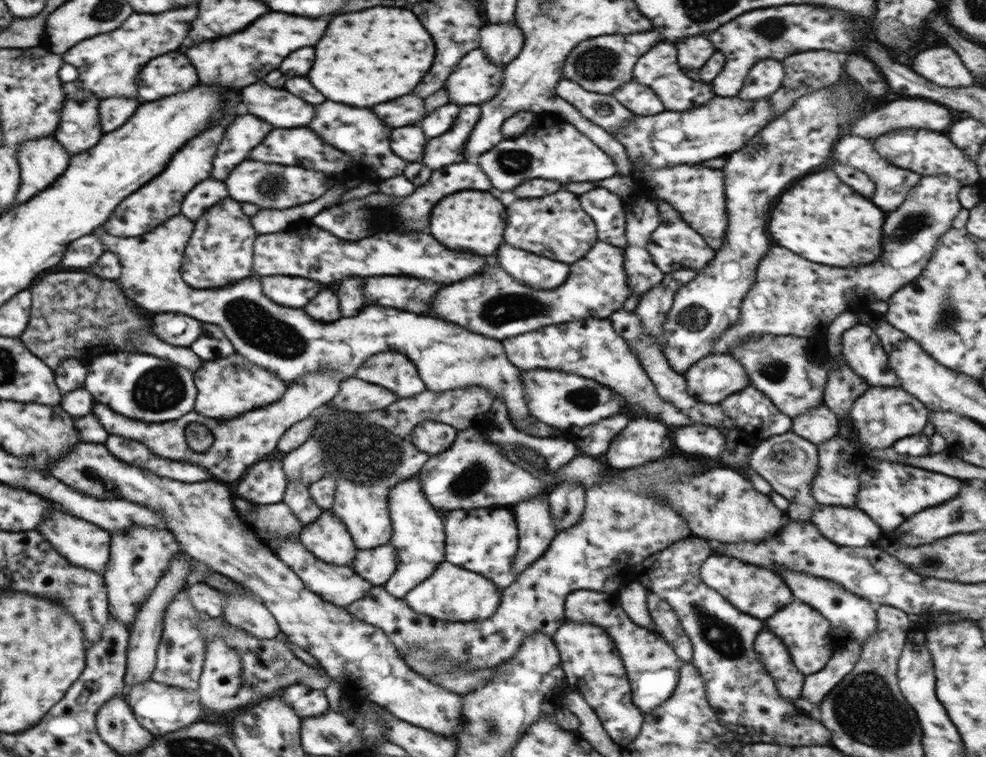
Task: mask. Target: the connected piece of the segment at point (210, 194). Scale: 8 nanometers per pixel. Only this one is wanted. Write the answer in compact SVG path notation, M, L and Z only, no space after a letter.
M208 178L197 184L185 196L181 204L181 214L193 221L198 220L203 212L206 212L214 204L218 204L218 200L228 196L224 182Z

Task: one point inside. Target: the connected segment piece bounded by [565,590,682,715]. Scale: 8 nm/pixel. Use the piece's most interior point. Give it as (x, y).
(652, 665)

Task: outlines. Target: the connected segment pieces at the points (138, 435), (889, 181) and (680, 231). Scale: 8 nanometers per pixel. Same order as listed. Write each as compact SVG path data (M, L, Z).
M337 370L307 372L286 387L283 395L272 404L235 416L230 420L206 418L196 411L189 412L178 420L163 423L142 422L116 414L109 406L94 402L92 412L110 435L118 435L138 442L146 442L147 448L160 458L202 466L212 477L223 484L238 481L246 469L264 460L277 448L281 436L300 420L311 416L312 411L324 402L330 402L340 390L343 374Z
M842 134L835 142L831 160L834 160L836 164L845 164L865 172L875 184L874 204L882 208L883 211L893 211L895 208L898 208L898 205L905 201L911 187L917 185L918 181L922 178L917 172L898 168L884 160L874 150L873 139L862 136Z
M657 197L655 201L660 211L661 223L650 235L651 240L647 246L654 264L663 274L668 274L684 267L693 268L697 271L704 268L714 258L715 250L706 244L701 234L698 234L685 220L682 220L682 217L675 211L672 204Z

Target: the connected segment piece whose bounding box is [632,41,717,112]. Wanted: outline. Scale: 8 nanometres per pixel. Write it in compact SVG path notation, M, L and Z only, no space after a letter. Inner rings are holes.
M667 41L657 42L648 52L645 52L634 65L633 80L649 86L660 98L666 111L686 112L710 103L717 94L709 83L692 80L682 72L677 63L677 48Z

